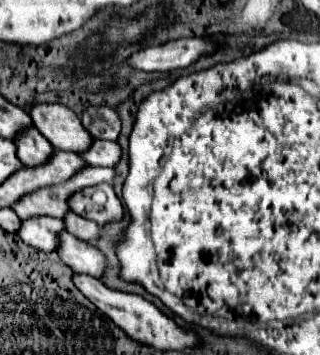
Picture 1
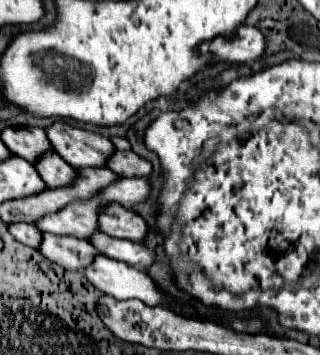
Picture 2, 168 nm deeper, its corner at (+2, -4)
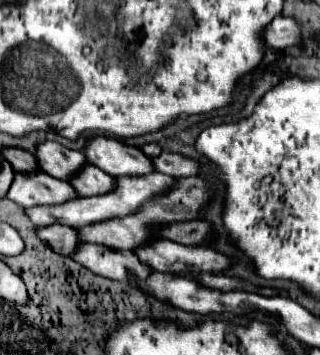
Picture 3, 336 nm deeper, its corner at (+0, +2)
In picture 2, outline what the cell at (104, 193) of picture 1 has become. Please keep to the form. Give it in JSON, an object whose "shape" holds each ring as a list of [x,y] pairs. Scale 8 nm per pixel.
{"shape":[[[108,207],[108,211],[100,215],[100,231],[118,239],[142,241],[148,233],[148,225],[138,213],[130,209]]]}

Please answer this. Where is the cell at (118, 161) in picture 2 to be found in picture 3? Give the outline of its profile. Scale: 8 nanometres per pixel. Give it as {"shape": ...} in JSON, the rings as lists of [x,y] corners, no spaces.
{"shape":[[[160,153],[158,157],[150,157],[154,161],[154,171],[170,175],[170,177],[188,177],[198,173],[198,163],[186,159],[178,153]]]}

